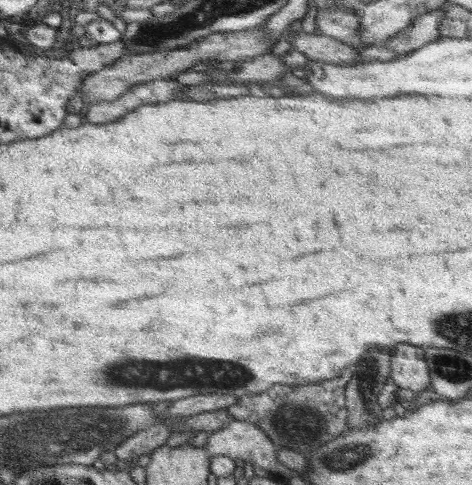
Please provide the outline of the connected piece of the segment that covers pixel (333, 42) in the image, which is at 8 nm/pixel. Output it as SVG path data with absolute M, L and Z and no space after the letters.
M305 31L292 33L292 50L305 54L310 61L322 61L328 64L357 65L364 63L359 51L354 47L325 34Z

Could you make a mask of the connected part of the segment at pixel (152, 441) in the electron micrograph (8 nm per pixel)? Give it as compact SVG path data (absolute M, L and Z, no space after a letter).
M158 423L127 439L125 443L115 447L113 453L116 455L117 462L133 461L140 456L150 455L157 448L164 446L170 436L172 436L172 430Z

